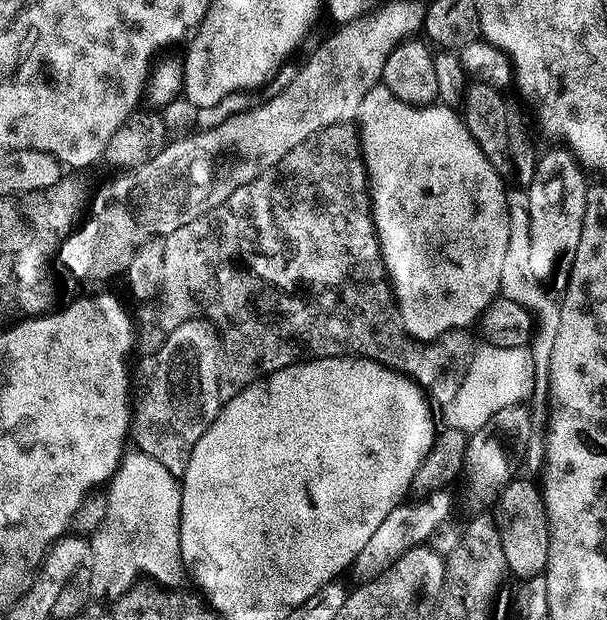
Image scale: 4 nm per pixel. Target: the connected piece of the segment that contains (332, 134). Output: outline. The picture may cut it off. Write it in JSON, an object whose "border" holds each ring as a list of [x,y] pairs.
{"border":[[[348,122],[330,124],[305,138],[301,144],[294,145],[272,166],[273,168],[258,173],[253,180],[251,177],[245,179],[244,183],[236,185],[224,200],[205,208],[201,216],[194,218],[194,222],[186,222],[186,226],[178,226],[178,230],[163,237],[162,259],[159,261],[162,266],[162,280],[158,299],[155,302],[144,302],[139,305],[138,346],[140,342],[141,353],[147,354],[160,349],[170,330],[174,330],[174,326],[186,320],[203,318],[214,325],[222,345],[223,363],[229,364],[233,374],[240,376],[241,385],[252,384],[258,379],[269,376],[274,370],[297,364],[300,360],[317,360],[327,356],[365,356],[415,378],[427,389],[437,405],[438,403],[440,406],[451,405],[460,380],[472,359],[474,345],[464,340],[465,333],[460,330],[445,332],[435,342],[421,342],[404,329],[404,324],[400,320],[400,309],[396,307],[396,297],[384,271],[384,258],[380,255],[380,239],[376,237],[376,221],[372,219],[368,170],[364,167],[364,153],[360,150],[359,131]]]}

